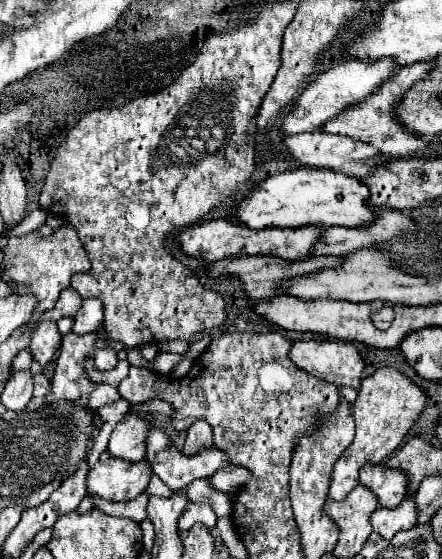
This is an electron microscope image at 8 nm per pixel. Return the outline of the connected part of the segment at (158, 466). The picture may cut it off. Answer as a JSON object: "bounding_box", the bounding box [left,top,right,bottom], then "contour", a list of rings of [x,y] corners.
{"bounding_box":[147,428,231,486],"contour":[[[151,428],[149,432],[147,460],[151,462],[153,472],[167,486],[189,486],[193,480],[213,476],[219,468],[231,464],[231,460],[227,460],[227,456],[217,448],[203,450],[199,456],[187,458],[159,428]]]}

